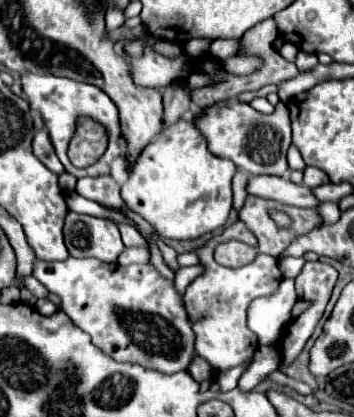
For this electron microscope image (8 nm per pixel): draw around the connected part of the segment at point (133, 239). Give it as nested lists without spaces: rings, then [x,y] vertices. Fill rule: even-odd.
[[[116,222],[116,226],[120,228],[124,246],[140,246],[140,242],[144,242],[144,238],[138,234],[138,230],[134,226],[128,226],[128,224],[122,224],[122,222]]]

